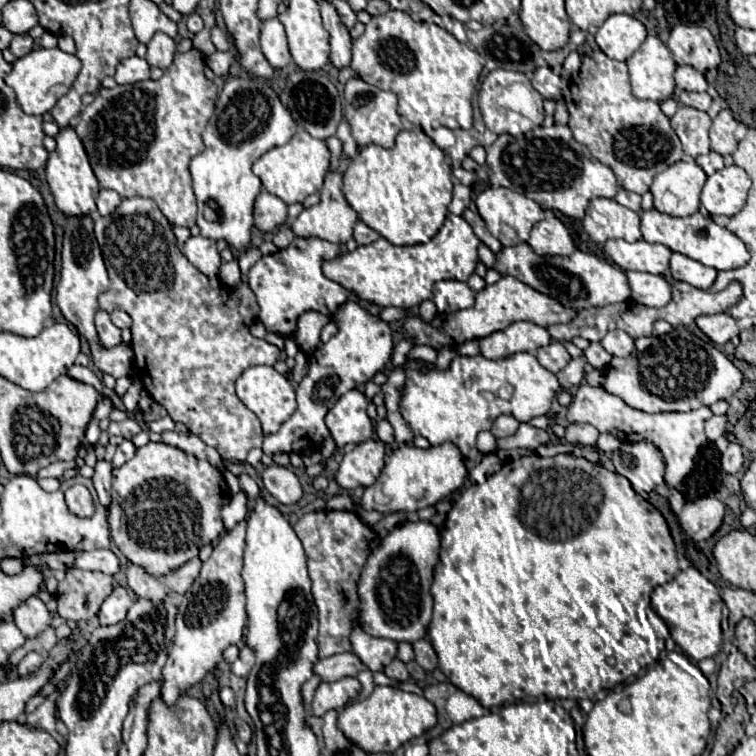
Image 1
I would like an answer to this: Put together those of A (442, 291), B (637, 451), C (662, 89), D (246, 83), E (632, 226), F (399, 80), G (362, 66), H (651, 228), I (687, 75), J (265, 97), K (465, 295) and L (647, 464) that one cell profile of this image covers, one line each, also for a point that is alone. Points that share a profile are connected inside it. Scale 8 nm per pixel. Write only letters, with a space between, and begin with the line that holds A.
A K
B L
C
D J
E
F G
H
I

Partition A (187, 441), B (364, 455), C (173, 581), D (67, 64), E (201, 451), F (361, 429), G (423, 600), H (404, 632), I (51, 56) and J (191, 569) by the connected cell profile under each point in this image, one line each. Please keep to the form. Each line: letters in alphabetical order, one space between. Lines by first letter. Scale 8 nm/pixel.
A E
B
C J
D I
F
G H

